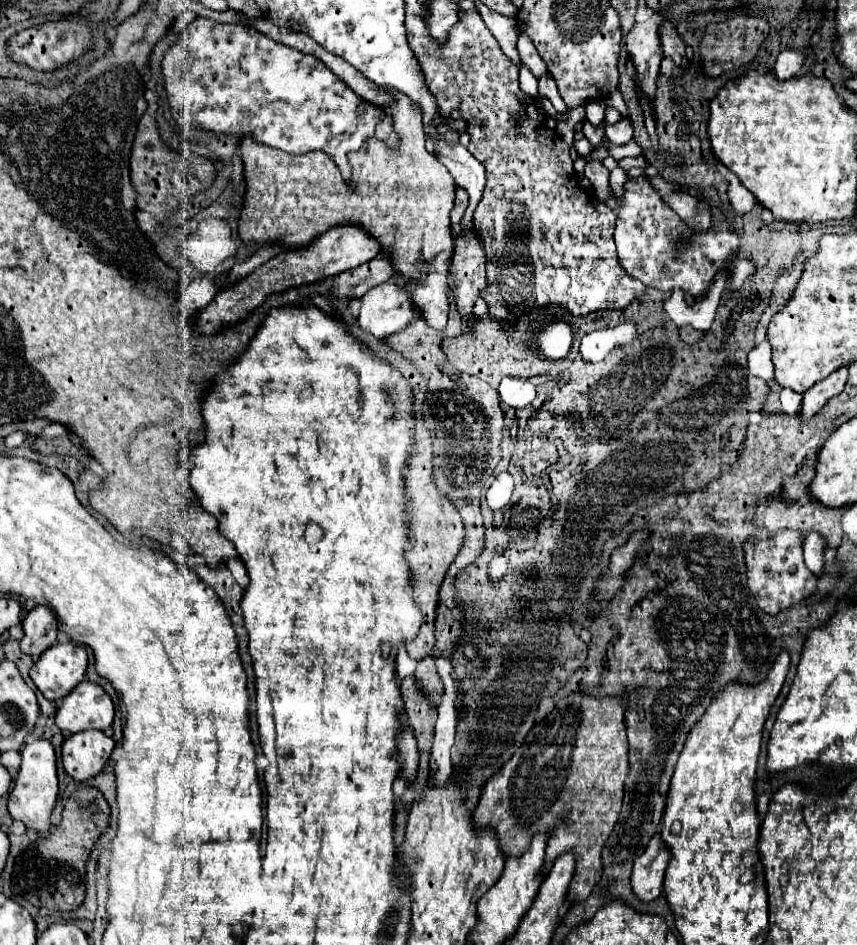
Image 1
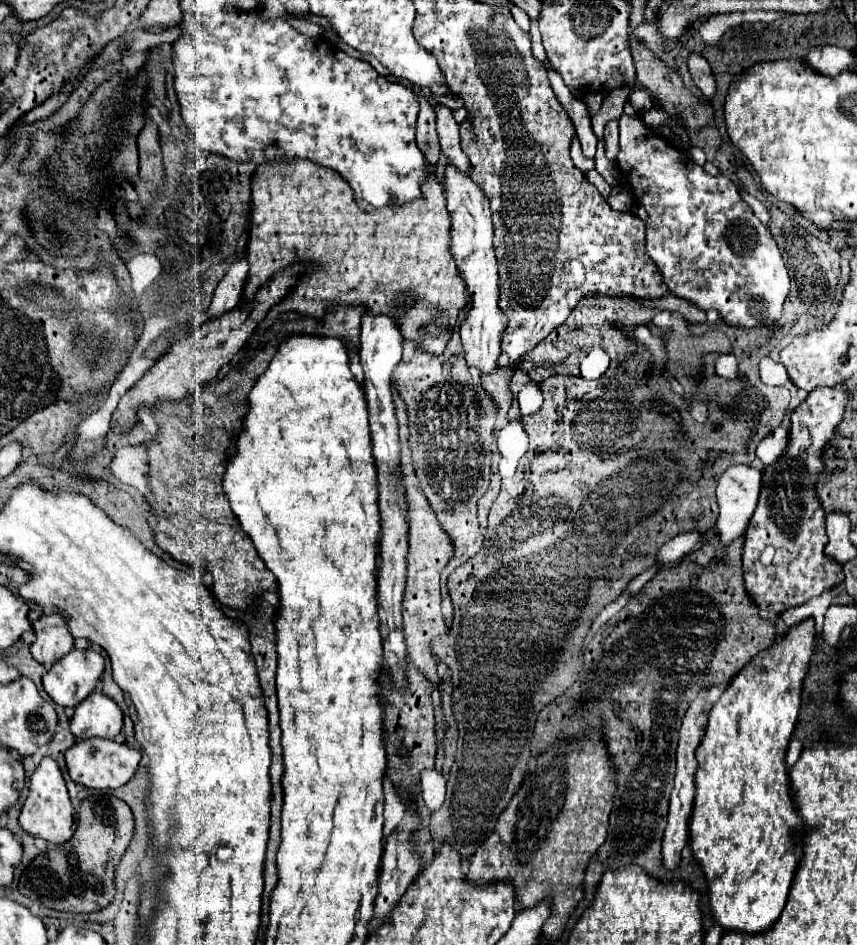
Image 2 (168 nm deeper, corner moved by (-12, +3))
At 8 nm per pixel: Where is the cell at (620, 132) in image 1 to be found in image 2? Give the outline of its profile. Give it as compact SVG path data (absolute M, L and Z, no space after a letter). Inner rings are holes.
M625 113L619 119L619 143L621 151L617 155L617 165L623 173L623 183L629 183L633 199L643 203L647 209L647 255L661 271L669 291L701 309L717 309L729 325L755 327L759 323L777 321L791 285L789 271L783 263L777 241L769 233L767 225L761 223L743 201L733 181L723 175L707 175L703 167L689 159L687 153L679 151L667 139L659 139L643 125L643 121Z

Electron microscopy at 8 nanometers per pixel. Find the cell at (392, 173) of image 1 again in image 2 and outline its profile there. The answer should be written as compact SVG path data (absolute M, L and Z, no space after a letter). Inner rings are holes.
M289 159L285 163L261 163L251 177L251 203L253 217L249 227L247 261L249 277L243 291L243 299L251 299L253 293L279 269L295 261L313 261L315 267L301 275L295 289L285 295L285 301L275 305L267 319L259 323L257 335L249 343L257 343L261 333L271 327L275 317L283 311L297 311L313 317L321 317L327 307L335 305L365 305L371 311L381 311L395 317L407 341L425 347L431 355L441 355L457 325L459 311L467 305L465 283L459 277L455 259L449 251L449 227L451 219L445 209L445 183L439 181L435 165L427 161L429 175L421 183L421 199L409 203L391 203L389 207L369 207L369 203L357 203L353 191L337 171L329 167L317 167L307 159Z

